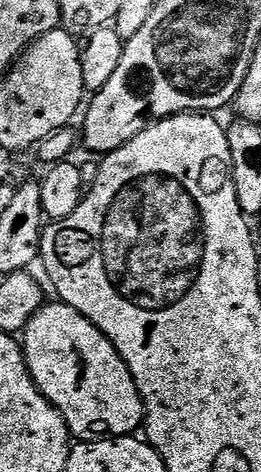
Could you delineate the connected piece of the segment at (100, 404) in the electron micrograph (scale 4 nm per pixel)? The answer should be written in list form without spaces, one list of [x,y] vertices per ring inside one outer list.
[[[59,300],[49,301],[24,327],[22,345],[24,359],[32,373],[32,379],[36,381],[36,387],[64,417],[69,435],[73,439],[94,442],[97,438],[127,438],[135,435],[143,427],[144,398],[138,392],[130,368],[122,360],[114,344],[110,344],[110,340],[101,332],[99,325],[86,320],[82,312]]]

